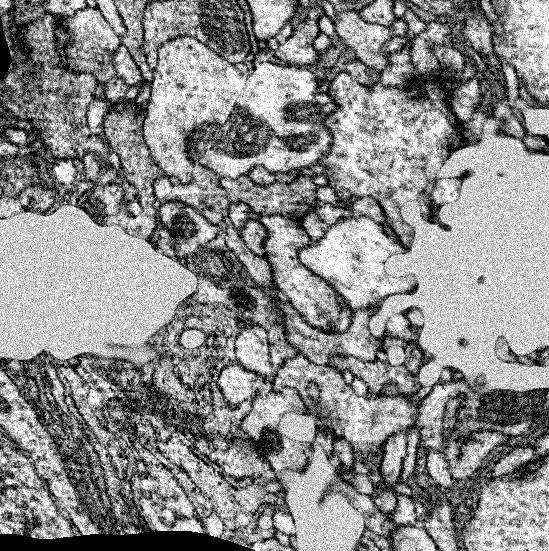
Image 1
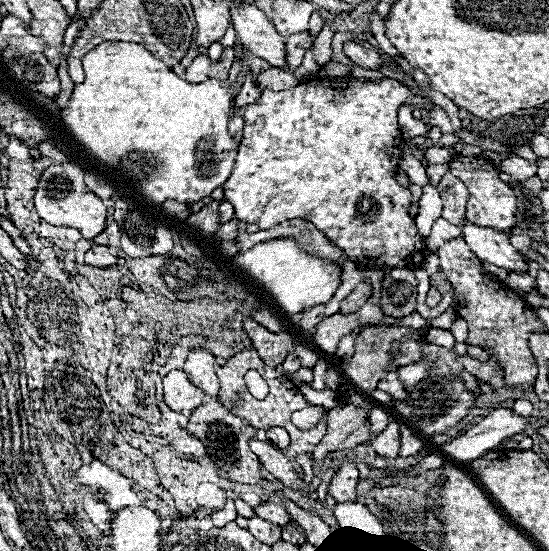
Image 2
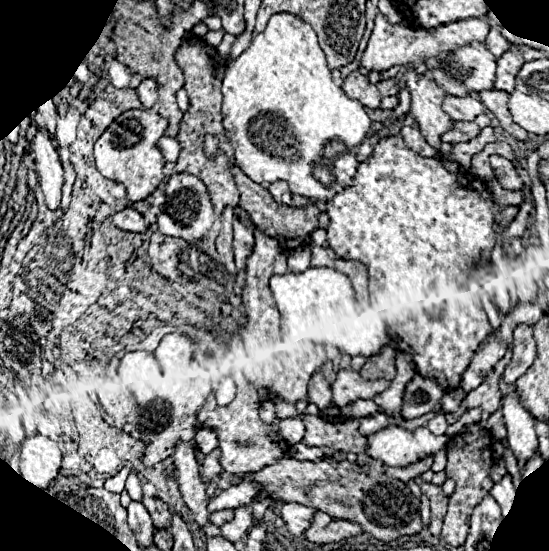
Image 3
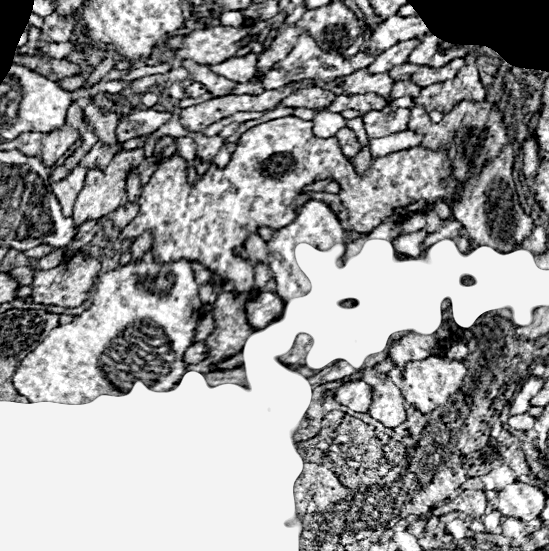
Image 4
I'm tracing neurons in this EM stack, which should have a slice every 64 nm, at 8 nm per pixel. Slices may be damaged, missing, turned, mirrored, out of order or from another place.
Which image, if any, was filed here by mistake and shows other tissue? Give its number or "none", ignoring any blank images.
none

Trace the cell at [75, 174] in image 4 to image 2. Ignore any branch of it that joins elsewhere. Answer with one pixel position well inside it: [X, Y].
[290, 18]

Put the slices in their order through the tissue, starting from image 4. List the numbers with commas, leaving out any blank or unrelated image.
4, 1, 3, 2

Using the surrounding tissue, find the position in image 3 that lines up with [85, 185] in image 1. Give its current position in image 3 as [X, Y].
[138, 101]

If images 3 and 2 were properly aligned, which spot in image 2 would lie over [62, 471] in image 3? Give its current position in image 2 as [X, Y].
[168, 530]

